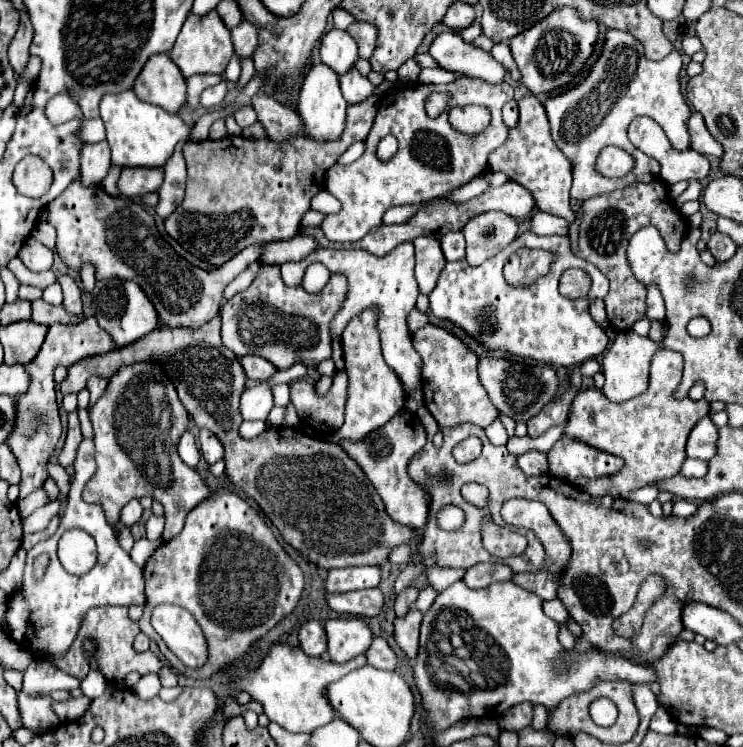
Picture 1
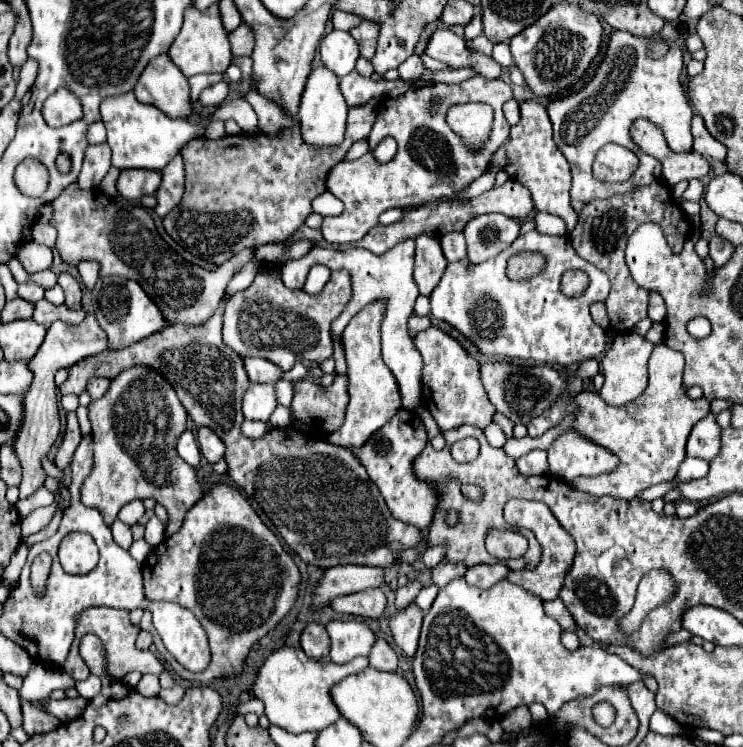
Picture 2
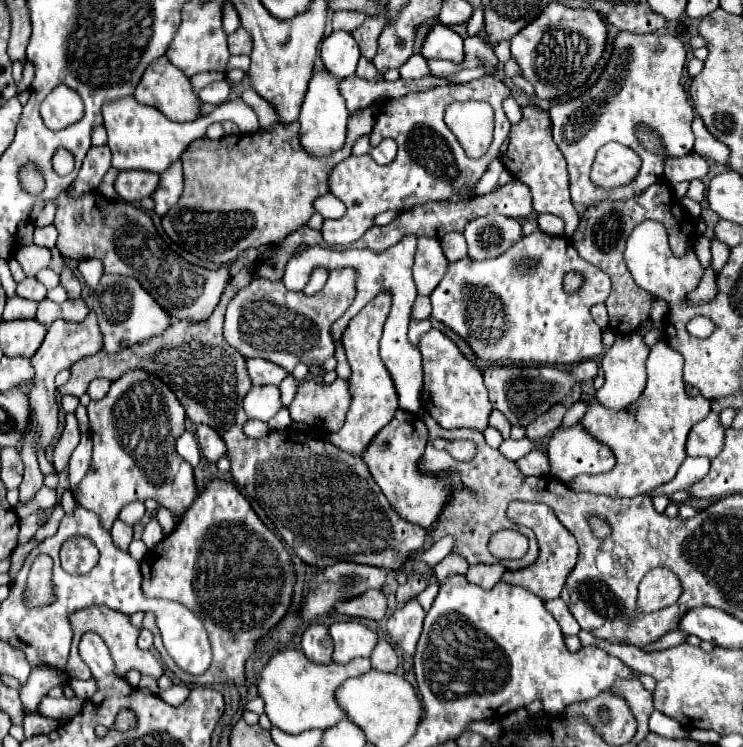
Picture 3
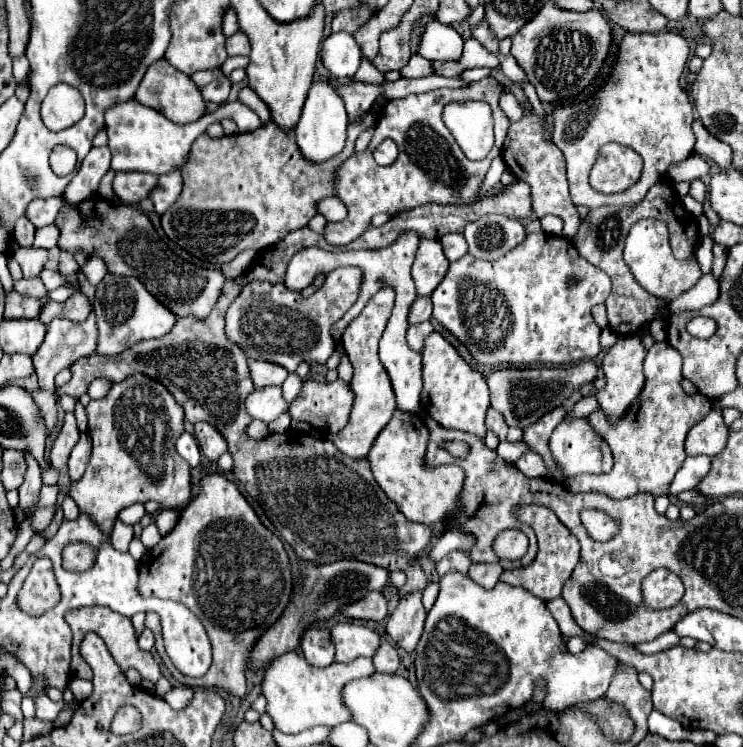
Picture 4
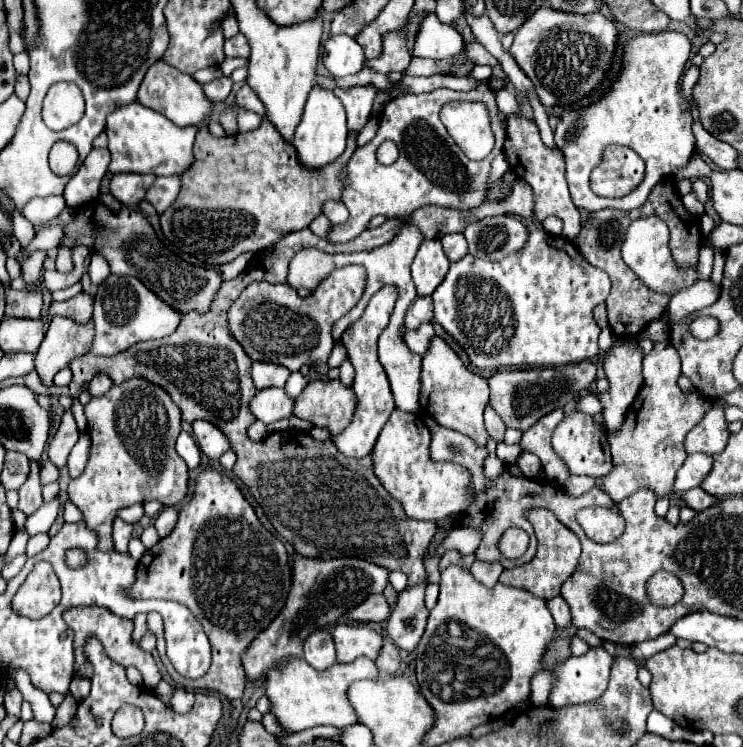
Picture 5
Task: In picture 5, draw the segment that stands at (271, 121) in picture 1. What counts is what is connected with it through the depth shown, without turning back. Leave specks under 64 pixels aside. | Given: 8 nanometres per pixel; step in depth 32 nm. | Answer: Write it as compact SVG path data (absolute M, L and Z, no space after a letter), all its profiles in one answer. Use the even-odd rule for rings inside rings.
M244 84L244 86L236 92L234 102L236 102L238 106L246 108L246 110L252 110L252 112L256 112L256 114L262 114L262 116L264 116L264 104L260 104L260 100L258 100L256 92L252 92L252 88L250 88L248 84Z

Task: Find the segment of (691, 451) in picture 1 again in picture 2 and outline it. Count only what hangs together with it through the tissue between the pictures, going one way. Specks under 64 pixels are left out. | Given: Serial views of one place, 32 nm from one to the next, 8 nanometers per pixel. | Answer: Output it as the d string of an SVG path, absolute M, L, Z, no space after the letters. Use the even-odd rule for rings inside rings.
M710 412L704 420L700 420L692 428L688 436L688 444L686 444L686 454L704 458L704 460L712 460L720 452L720 446L722 446L720 434L722 434L722 428L718 426L716 416Z

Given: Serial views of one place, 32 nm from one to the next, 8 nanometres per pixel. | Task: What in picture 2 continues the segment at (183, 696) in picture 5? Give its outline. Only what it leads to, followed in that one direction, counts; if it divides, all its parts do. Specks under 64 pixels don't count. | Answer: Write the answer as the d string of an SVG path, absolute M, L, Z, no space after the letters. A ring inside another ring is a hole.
M175 685L171 689L163 689L159 693L161 697L168 704L178 703L185 694L185 688L180 685Z

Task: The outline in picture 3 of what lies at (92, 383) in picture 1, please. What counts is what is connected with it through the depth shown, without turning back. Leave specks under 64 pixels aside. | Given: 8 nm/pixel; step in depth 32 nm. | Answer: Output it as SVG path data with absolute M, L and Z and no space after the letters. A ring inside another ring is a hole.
M96 378L96 380L92 380L90 386L88 386L88 394L90 394L92 400L98 400L98 398L102 398L102 396L108 392L108 388L110 388L110 380Z

